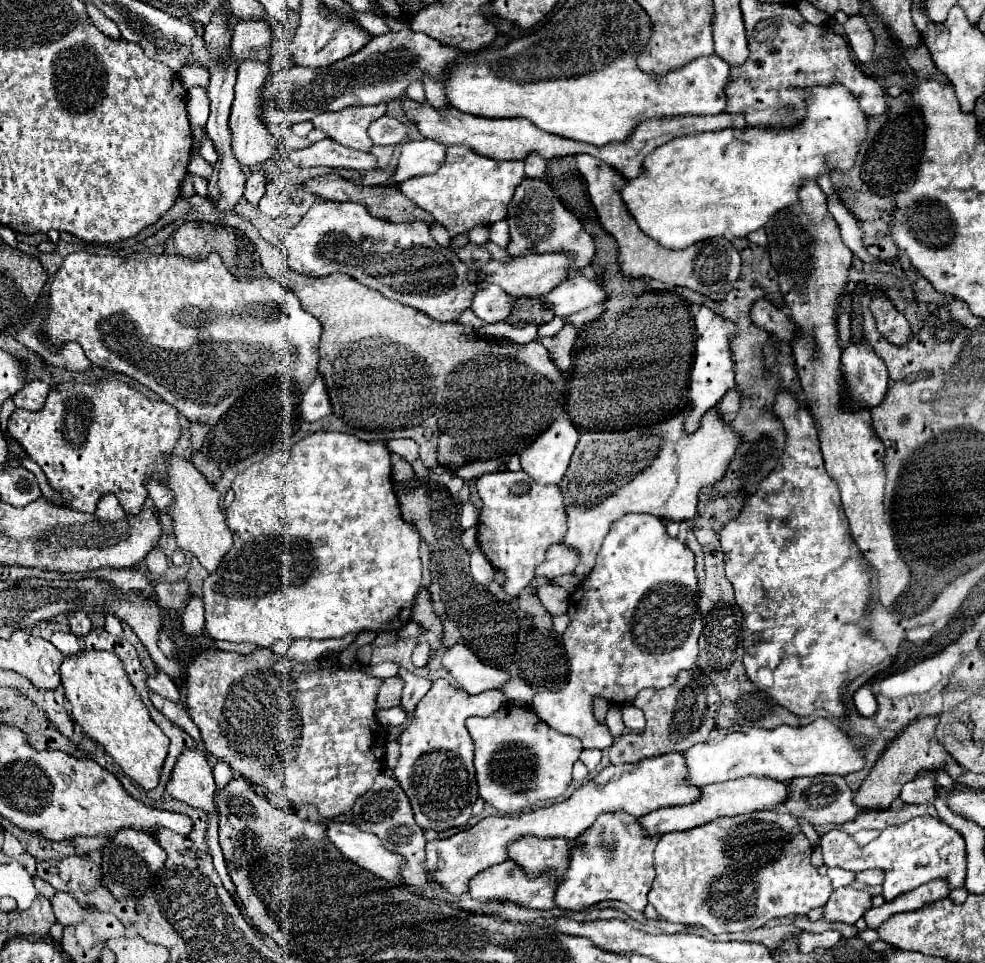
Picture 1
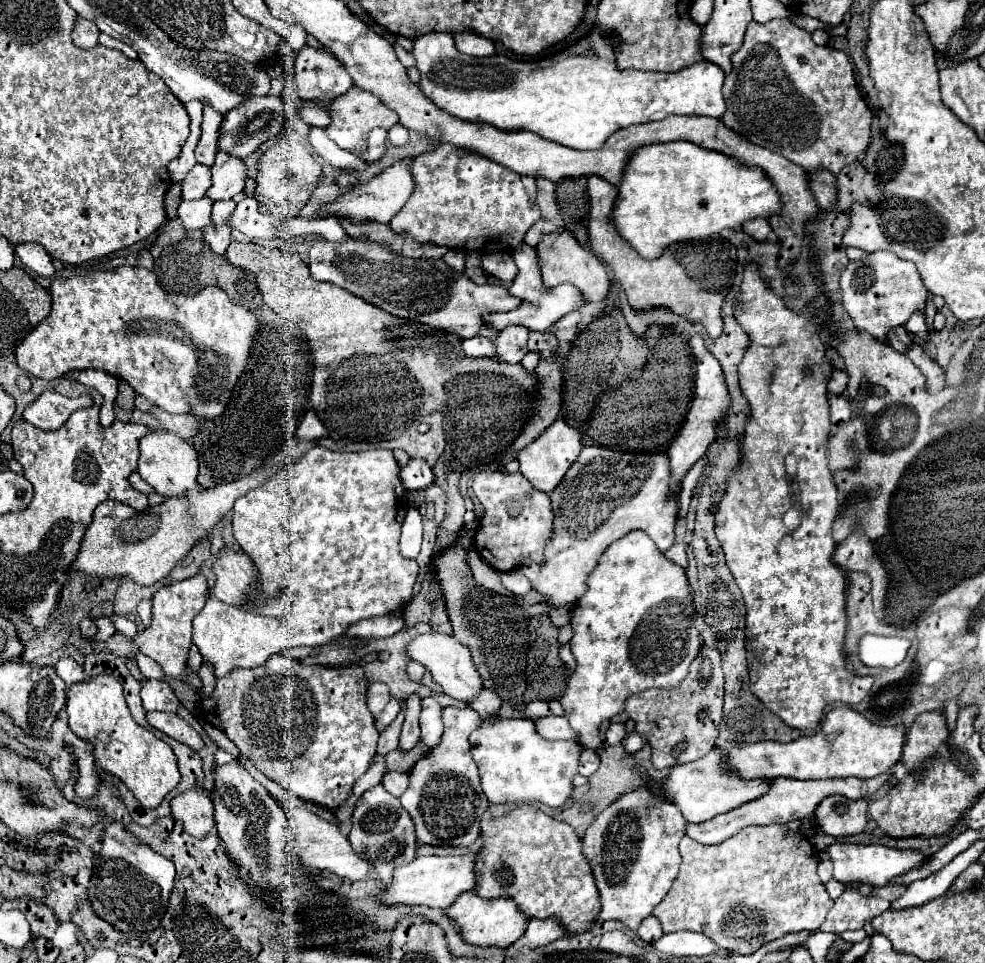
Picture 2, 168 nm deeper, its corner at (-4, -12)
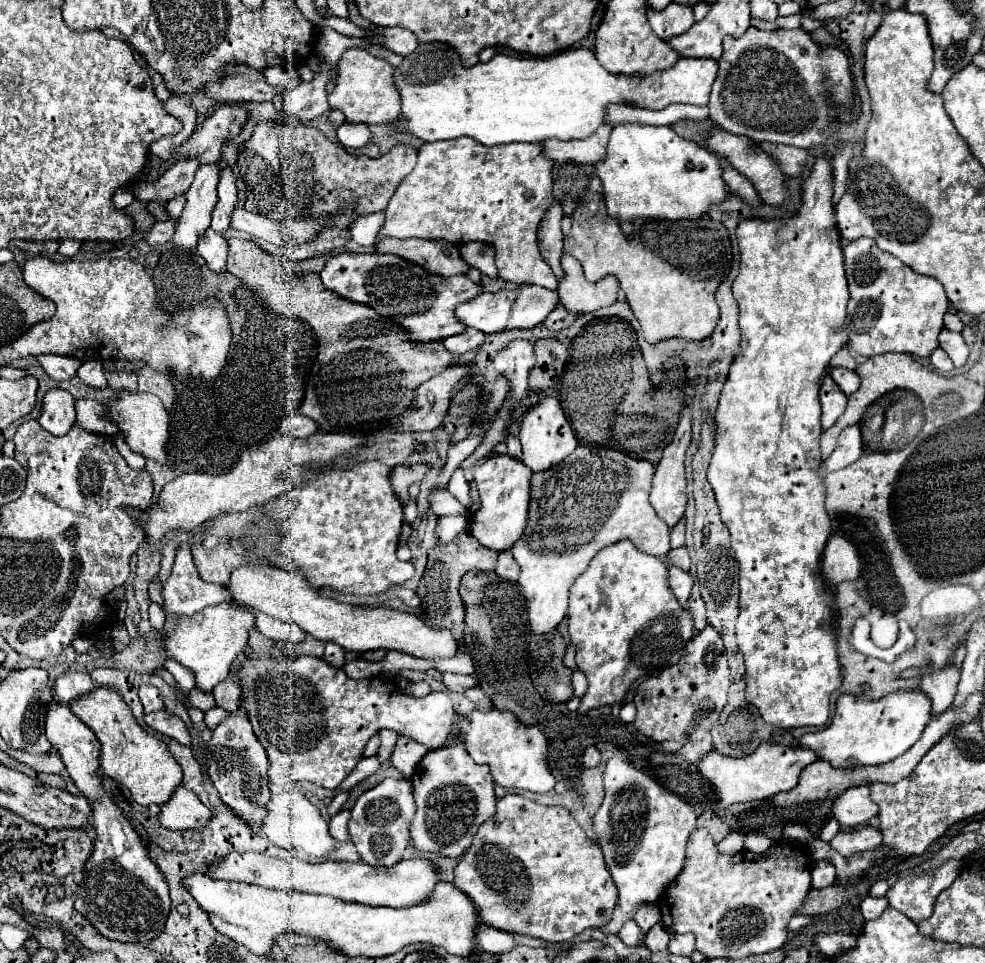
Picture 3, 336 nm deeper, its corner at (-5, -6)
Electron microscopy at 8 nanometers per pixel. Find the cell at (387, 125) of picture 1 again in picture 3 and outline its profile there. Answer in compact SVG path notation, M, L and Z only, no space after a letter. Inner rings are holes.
M342 122L338 128L338 140L344 146L350 148L362 148L370 142L372 134L368 130L366 124L350 124L350 122Z

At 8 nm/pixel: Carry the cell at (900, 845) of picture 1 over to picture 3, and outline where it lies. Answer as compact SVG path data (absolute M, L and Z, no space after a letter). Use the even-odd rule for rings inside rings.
M872 826L854 828L850 832L838 832L830 840L830 846L846 858L852 854L858 854L862 850L874 850L880 844L882 844L882 834L878 828L872 828Z

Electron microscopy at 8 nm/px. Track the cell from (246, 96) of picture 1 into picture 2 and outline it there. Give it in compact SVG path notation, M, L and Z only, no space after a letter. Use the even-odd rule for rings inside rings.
M217 152L215 164L211 166L213 186L207 196L211 200L229 200L245 188L247 180L247 164L237 160L237 156L229 156L229 152Z

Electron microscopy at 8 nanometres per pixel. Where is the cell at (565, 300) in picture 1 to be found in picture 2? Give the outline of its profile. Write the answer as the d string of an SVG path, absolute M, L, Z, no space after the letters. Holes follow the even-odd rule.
M521 242L513 252L513 260L519 268L519 276L515 278L515 282L511 284L509 292L513 296L519 296L523 298L523 304L517 308L517 310L511 310L511 312L503 312L503 314L489 314L485 316L487 324L491 324L495 330L503 330L505 326L511 326L511 324L523 324L525 328L529 330L539 330L539 332L545 332L549 330L557 320L561 320L565 314L569 312L575 312L575 310L581 310L587 300L581 300L581 292L577 292L577 288L573 288L571 284L561 284L561 286L555 286L555 288L547 288L543 282L541 282L541 274L535 266L535 250Z

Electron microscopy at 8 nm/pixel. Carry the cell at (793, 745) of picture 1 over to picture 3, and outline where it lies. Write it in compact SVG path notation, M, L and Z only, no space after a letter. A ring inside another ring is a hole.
M920 688L898 690L878 700L842 694L836 702L836 714L832 724L818 732L802 736L798 744L808 746L820 756L820 760L826 760L838 768L876 766L898 758L914 742L918 742L928 720L930 720L930 698L926 698L926 694L922 694Z

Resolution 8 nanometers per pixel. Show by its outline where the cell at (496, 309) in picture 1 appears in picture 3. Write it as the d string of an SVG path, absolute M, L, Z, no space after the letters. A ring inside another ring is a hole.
M516 340L512 342L506 350L498 352L496 358L492 360L492 366L496 368L496 372L500 376L504 376L510 384L510 404L518 406L518 402L522 402L528 394L528 376L530 370L534 368L536 356L534 356L534 348L528 340Z

